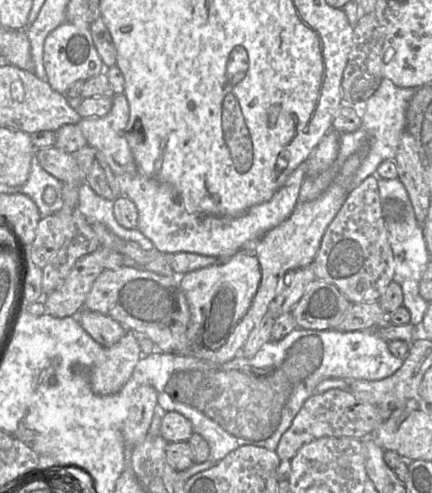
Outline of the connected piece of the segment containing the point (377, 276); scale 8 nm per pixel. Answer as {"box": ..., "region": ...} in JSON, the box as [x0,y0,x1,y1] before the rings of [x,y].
{"box":[309,176,394,303],"region":[[[368,176],[356,187],[350,187],[309,265],[316,279],[333,284],[352,303],[377,302],[393,281],[394,255],[388,240],[382,203],[378,176]]]}

